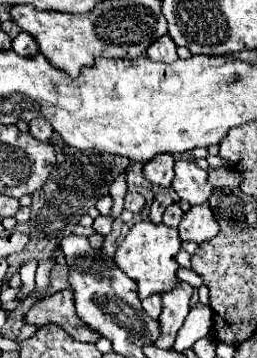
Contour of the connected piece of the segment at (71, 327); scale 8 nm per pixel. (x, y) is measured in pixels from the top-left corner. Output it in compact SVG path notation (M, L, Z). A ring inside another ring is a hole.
M63 289L57 291L49 297L39 299L25 315L23 321L29 325L59 325L61 329L65 329L73 339L77 341L97 341L99 335L91 333L91 329L87 329L87 325L83 325L77 317L75 317L75 305L71 301L71 289Z

